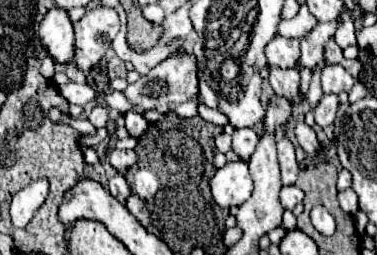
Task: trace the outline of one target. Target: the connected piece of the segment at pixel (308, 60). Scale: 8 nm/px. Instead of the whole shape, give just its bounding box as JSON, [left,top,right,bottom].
[297,22,337,70]

